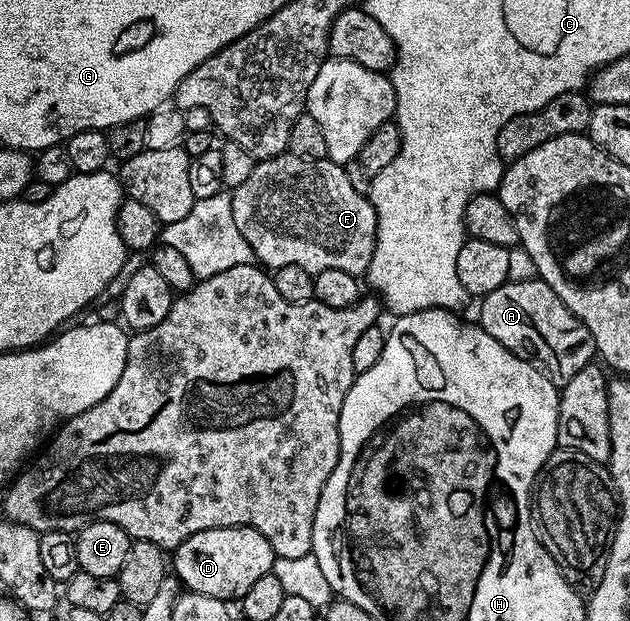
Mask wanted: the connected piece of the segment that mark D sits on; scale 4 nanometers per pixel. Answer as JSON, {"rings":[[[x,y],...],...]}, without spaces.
{"rings":[[[224,527],[207,529],[187,537],[171,555],[171,571],[186,592],[194,591],[207,597],[239,601],[259,581],[270,574],[274,553],[267,537],[250,527]]]}

